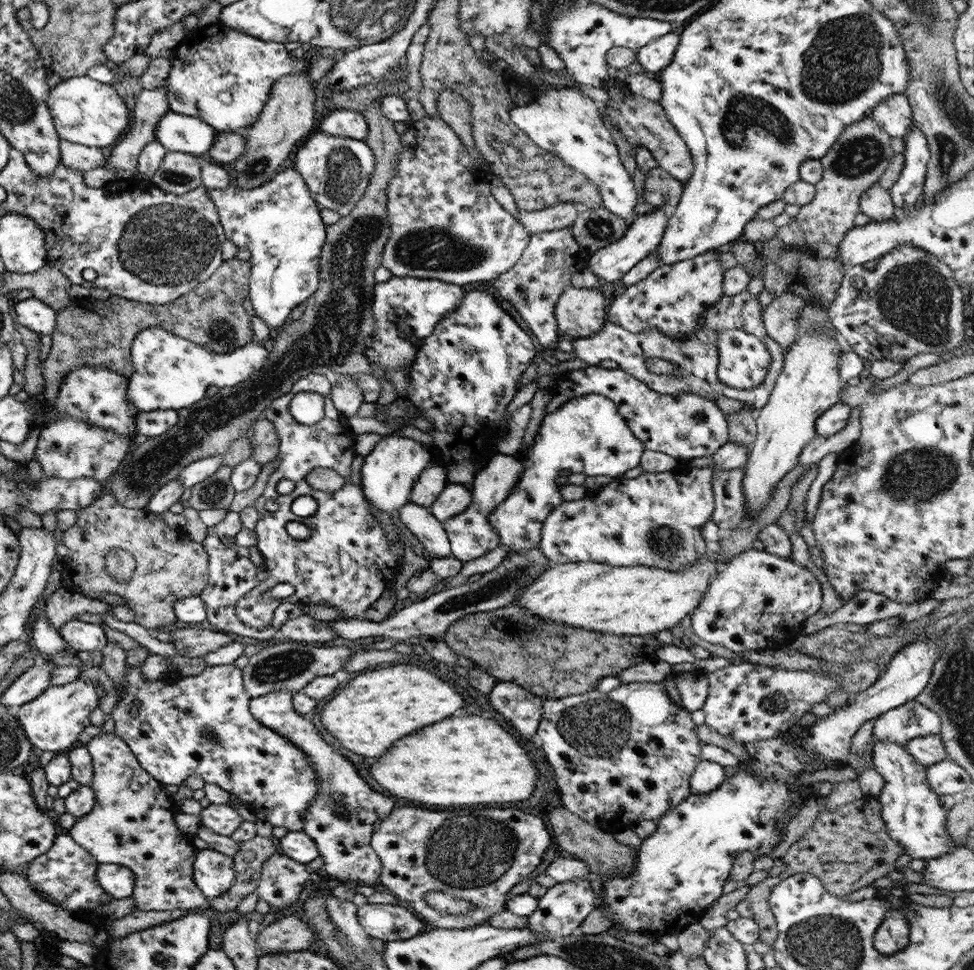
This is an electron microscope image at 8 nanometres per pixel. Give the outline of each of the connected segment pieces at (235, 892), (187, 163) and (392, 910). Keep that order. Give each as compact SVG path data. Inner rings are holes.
M258 835L238 842L235 854L232 856L235 870L233 884L215 899L208 899L210 908L219 911L235 910L241 898L256 890L263 861L275 853L276 843L277 840L271 836Z
M168 152L149 181L160 190L176 195L188 193L201 185L202 157Z
M365 903L355 914L368 935L383 941L411 938L426 924L400 905Z

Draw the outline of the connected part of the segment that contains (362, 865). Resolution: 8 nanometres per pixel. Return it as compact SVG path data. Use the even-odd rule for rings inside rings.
M271 691L249 699L248 709L255 722L273 730L301 749L316 774L317 794L306 810L302 830L315 844L318 856L323 860L323 871L339 882L353 882L382 889L380 884L381 861L370 845L374 824L392 811L393 802L374 791L357 775L351 762L321 739L314 725L297 714L291 705L289 691Z

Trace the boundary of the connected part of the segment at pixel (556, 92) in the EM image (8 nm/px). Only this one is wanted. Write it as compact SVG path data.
M559 86L557 89L545 89L538 97L509 110L511 123L521 130L535 146L549 151L560 158L569 168L585 175L599 191L602 206L622 219L633 220L633 206L637 203L637 194L632 178L623 169L619 161L617 146L603 126L601 118L589 97Z

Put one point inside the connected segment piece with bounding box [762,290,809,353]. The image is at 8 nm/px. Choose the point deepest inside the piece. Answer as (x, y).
(779, 317)

